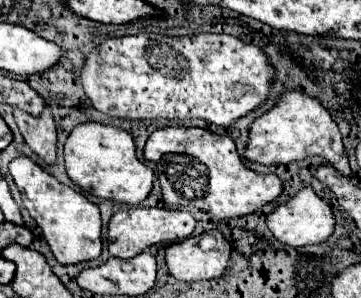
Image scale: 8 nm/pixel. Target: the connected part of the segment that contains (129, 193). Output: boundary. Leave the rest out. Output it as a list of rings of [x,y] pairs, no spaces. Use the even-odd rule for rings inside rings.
[[[99,122],[79,124],[69,134],[63,154],[67,176],[71,178],[71,182],[93,196],[137,206],[151,192],[153,170],[135,156],[135,142],[125,130],[105,126]]]

